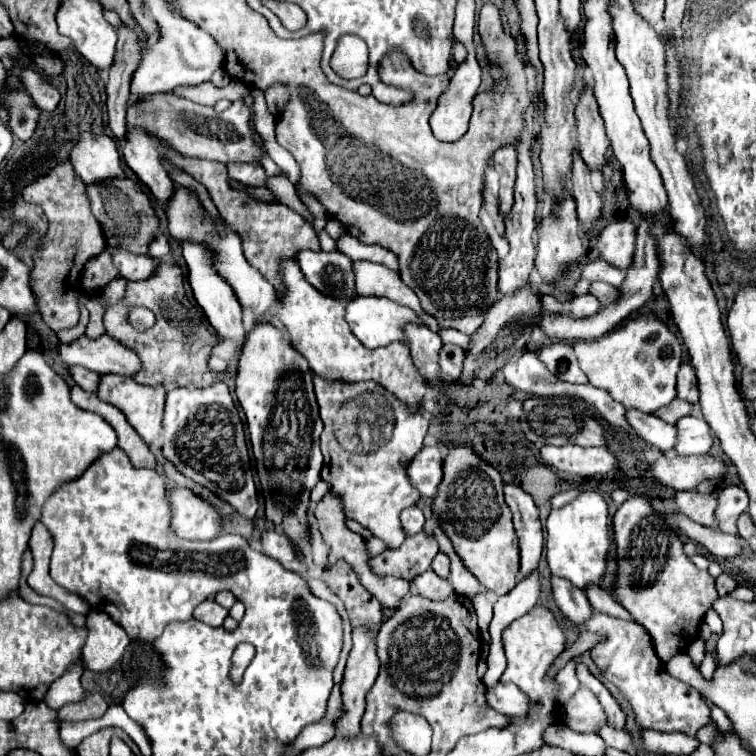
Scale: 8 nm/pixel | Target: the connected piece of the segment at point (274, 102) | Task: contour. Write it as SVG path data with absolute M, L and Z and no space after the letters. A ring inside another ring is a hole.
M272 84L266 92L266 102L268 102L268 110L274 114L274 116L280 116L284 110L286 110L286 104L290 100L290 92L286 88L286 84Z

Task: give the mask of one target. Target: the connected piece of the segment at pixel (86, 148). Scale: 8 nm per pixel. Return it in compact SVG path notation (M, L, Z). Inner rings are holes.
M82 132L74 142L70 162L86 184L100 184L124 176L118 146L110 136Z

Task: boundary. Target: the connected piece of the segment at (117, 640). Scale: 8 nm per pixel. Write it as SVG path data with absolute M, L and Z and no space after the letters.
M96 610L88 612L86 628L88 638L84 644L82 660L92 662L92 670L110 670L122 658L126 646L130 644L130 638L126 636L122 626L108 620L104 612Z

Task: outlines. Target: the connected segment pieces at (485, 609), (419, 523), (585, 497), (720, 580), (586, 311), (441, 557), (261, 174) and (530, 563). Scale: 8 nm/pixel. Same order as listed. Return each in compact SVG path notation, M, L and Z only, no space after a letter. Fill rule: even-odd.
M482 590L473 600L472 604L478 617L478 626L484 631L489 631L493 618L493 603L487 598L486 591Z
M406 508L402 514L400 514L400 524L404 528L404 532L408 536L412 534L418 534L422 528L424 528L424 514L420 508Z
M582 492L574 502L560 510L552 510L546 520L548 566L554 576L570 580L576 588L586 590L590 584L600 584L612 548L608 504L598 492Z
M720 574L716 578L716 588L718 588L720 596L726 596L726 594L730 594L730 592L734 592L738 588L738 582L728 574Z
M592 294L586 296L576 296L572 300L572 316L574 318L588 318L592 314L596 314L600 310L600 302L598 298L594 298Z
M438 552L438 556L436 556L434 562L432 562L432 570L434 570L438 576L448 578L448 574L450 574L450 558L448 558L444 552Z
M228 164L230 176L234 176L236 180L240 180L242 184L254 186L254 188L268 188L266 186L266 172L262 166L256 164Z
M516 484L504 486L506 504L514 514L514 530L520 540L520 574L526 576L538 568L542 554L542 524L538 518L538 508L530 494L526 494Z

